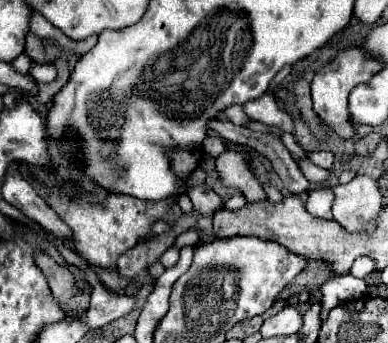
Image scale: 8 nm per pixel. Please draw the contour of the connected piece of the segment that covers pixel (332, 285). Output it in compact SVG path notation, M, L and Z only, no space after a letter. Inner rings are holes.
M341 274L341 276L333 276L329 278L323 286L321 286L321 304L323 304L323 310L321 310L320 318L321 322L325 322L327 314L343 304L343 302L349 302L349 300L357 300L361 296L365 296L367 292L367 284L365 280L359 280L351 274Z

